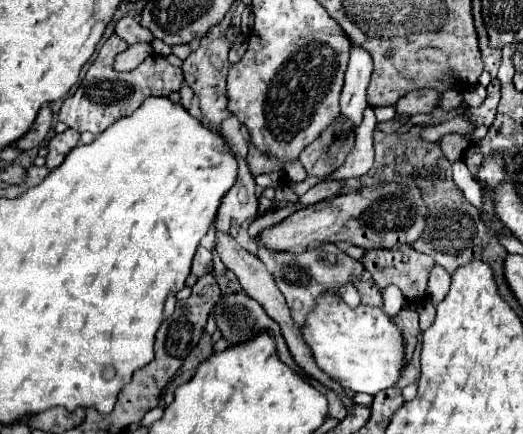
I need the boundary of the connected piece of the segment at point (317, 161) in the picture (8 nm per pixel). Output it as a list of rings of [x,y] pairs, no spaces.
[[[330,125],[316,141],[312,141],[300,153],[300,163],[304,165],[308,175],[314,175],[320,179],[330,177],[344,163],[348,151],[352,149],[354,135],[350,135],[344,143],[334,143],[332,127],[334,125]]]

